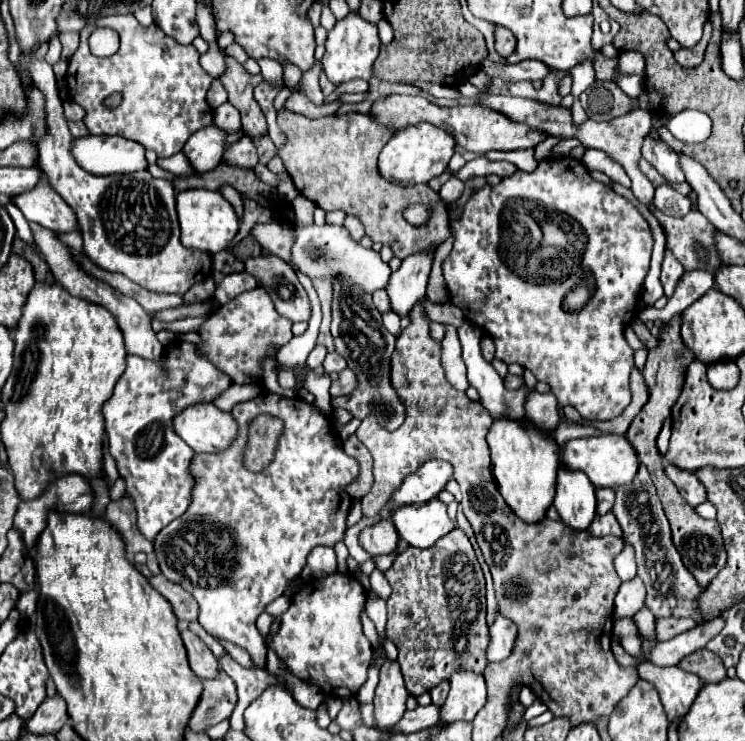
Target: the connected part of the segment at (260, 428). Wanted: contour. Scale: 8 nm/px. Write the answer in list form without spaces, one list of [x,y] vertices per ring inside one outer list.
[[[271,415],[255,417],[249,423],[249,441],[245,447],[245,467],[249,471],[261,471],[271,463],[277,435],[282,430],[283,422]]]

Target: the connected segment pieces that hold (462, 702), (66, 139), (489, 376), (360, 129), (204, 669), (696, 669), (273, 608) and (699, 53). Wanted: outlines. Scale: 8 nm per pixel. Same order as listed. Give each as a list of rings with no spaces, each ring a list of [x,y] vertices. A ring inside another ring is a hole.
[[[459,669],[453,673],[451,691],[445,701],[445,707],[441,709],[441,723],[451,721],[471,721],[477,711],[485,705],[487,697],[487,685],[485,677],[481,673],[473,673],[467,669]]]
[[[45,59],[31,61],[33,85],[45,93],[47,109],[47,135],[39,141],[39,167],[53,181],[53,189],[73,207],[79,217],[83,249],[87,257],[105,271],[115,271],[129,277],[133,283],[147,291],[179,293],[187,291],[197,281],[211,273],[211,257],[203,251],[193,251],[179,241],[179,223],[175,211],[175,187],[167,179],[155,179],[151,173],[137,171],[131,175],[99,177],[87,173],[77,165],[71,155],[73,135],[63,117],[63,103],[59,99],[53,69]]]
[[[465,321],[459,329],[459,339],[461,339],[461,345],[463,345],[463,361],[467,365],[467,379],[469,379],[469,385],[475,387],[479,391],[479,397],[481,397],[481,405],[485,405],[485,409],[491,413],[493,419],[511,419],[511,421],[523,421],[525,417],[525,411],[523,411],[523,403],[525,403],[525,393],[527,393],[527,387],[521,387],[517,391],[509,391],[505,389],[503,385],[503,379],[497,375],[497,371],[491,367],[491,363],[487,363],[481,355],[481,349],[479,349],[479,333],[481,329],[475,327],[473,323]]]
[[[285,107],[277,111],[277,123],[287,137],[285,145],[277,149],[277,155],[283,159],[291,179],[295,177],[295,187],[303,197],[311,199],[325,211],[343,209],[347,215],[357,215],[365,225],[365,233],[383,245],[389,245],[391,241],[391,249],[399,259],[447,239],[447,207],[437,191],[433,191],[429,185],[395,185],[377,173],[377,155],[391,139],[393,131],[377,125],[369,115],[363,113],[335,113],[309,119]],[[411,203],[431,207],[431,215],[423,225],[411,225],[403,217],[403,211]]]
[[[187,627],[181,629],[181,637],[189,655],[189,665],[193,669],[195,675],[199,675],[201,679],[205,677],[215,677],[217,669],[219,669],[219,661],[217,657],[211,653],[211,649]]]
[[[699,649],[699,651],[683,657],[677,667],[683,671],[689,671],[689,673],[695,673],[703,683],[719,683],[727,677],[723,661],[707,649]]]
[[[281,596],[271,602],[265,609],[267,613],[274,617],[280,617],[289,608],[291,600],[286,596]]]
[[[707,21],[704,24],[703,35],[699,43],[695,47],[691,47],[691,49],[679,49],[679,51],[675,51],[675,61],[679,65],[683,65],[683,67],[695,67],[697,63],[701,63],[703,61],[703,53],[705,53],[705,49],[712,36],[712,31],[712,26]]]

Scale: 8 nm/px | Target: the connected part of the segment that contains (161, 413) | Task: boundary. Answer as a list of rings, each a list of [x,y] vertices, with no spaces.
[[[175,341],[163,349],[161,361],[149,361],[137,355],[127,355],[127,369],[115,385],[111,399],[103,405],[103,415],[107,421],[107,437],[109,437],[109,451],[117,461],[119,475],[127,481],[127,493],[135,499],[137,509],[137,525],[139,531],[153,541],[153,537],[167,527],[173,519],[183,515],[189,507],[193,477],[189,473],[189,463],[195,451],[173,431],[173,417],[181,413],[187,405],[195,403],[213,403],[225,389],[229,389],[233,381],[217,369],[205,357],[197,345],[189,341]]]

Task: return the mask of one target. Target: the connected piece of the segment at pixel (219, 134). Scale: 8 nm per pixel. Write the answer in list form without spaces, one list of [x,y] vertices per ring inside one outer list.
[[[211,123],[189,137],[189,141],[183,147],[183,153],[189,157],[191,165],[199,173],[207,173],[221,163],[225,141],[227,141],[227,133],[215,123]]]

